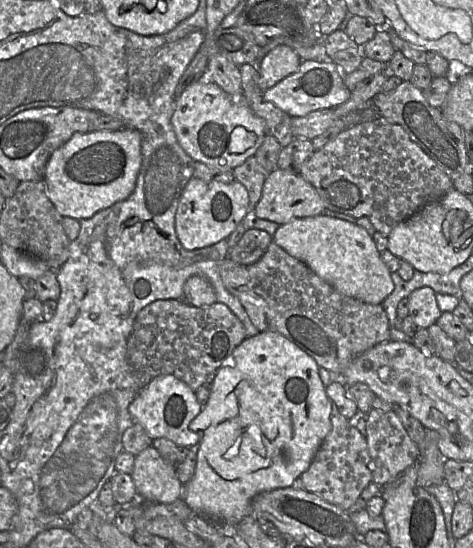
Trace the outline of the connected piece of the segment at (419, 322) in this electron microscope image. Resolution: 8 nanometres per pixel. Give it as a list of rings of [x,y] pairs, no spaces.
[[[428,286],[415,289],[409,295],[409,315],[419,328],[428,328],[441,316],[436,292]]]

